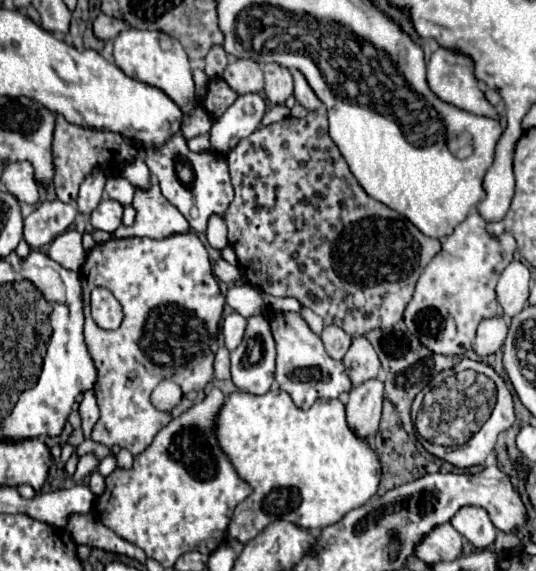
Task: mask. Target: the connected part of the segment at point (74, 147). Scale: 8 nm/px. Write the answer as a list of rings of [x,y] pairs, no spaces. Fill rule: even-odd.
[[[56,114],[56,128],[54,128],[54,140],[52,140],[52,162],[54,162],[54,190],[58,200],[66,204],[76,202],[78,186],[84,182],[92,170],[98,166],[106,170],[106,174],[116,174],[124,164],[134,160],[140,154],[140,148],[134,140],[128,140],[126,136],[120,136],[116,132],[100,132],[82,128],[78,124],[68,122],[64,116]]]

